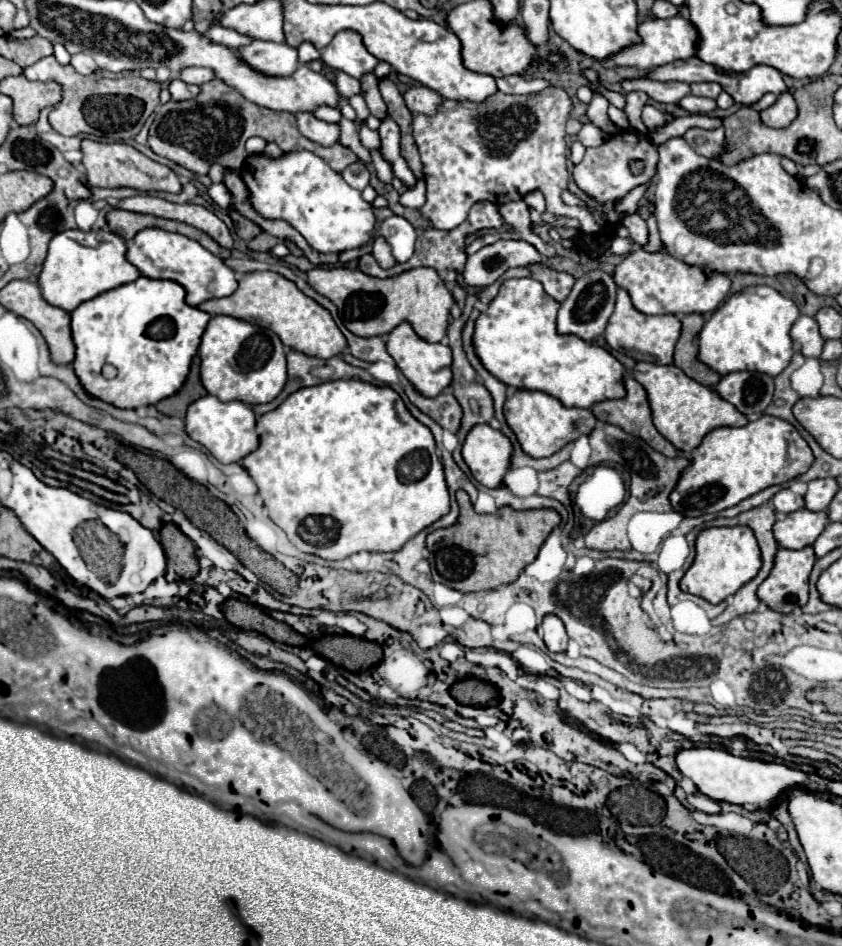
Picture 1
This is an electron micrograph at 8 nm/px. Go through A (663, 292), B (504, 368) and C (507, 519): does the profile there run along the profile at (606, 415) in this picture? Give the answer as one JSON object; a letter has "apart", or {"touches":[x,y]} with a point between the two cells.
{"A":"apart","B":{"touches":[613,398]},"C":"apart"}

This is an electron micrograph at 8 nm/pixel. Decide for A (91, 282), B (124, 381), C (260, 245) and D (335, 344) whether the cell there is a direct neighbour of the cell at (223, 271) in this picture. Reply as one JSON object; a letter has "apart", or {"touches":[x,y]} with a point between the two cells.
{"A":{"touches":[129,261]},"B":{"touches":[172,281]},"C":"apart","D":{"touches":[220,297]}}

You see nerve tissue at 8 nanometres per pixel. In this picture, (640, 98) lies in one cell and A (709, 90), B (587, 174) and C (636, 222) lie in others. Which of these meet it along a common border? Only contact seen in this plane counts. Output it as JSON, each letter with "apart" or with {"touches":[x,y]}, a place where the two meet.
{"A":"apart","B":{"touches":[637,132]},"C":"apart"}

